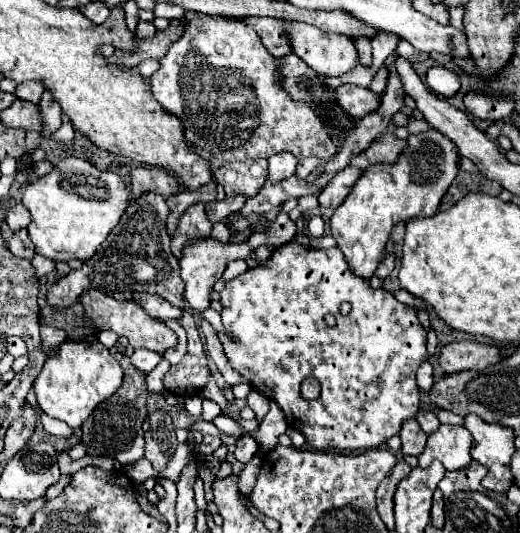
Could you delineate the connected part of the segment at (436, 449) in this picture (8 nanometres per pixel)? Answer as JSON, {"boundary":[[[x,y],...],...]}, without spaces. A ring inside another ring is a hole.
{"boundary":[[[441,426],[429,436],[423,454],[419,456],[419,466],[427,468],[433,460],[441,460],[445,470],[463,470],[471,462],[471,434],[465,426]]]}

